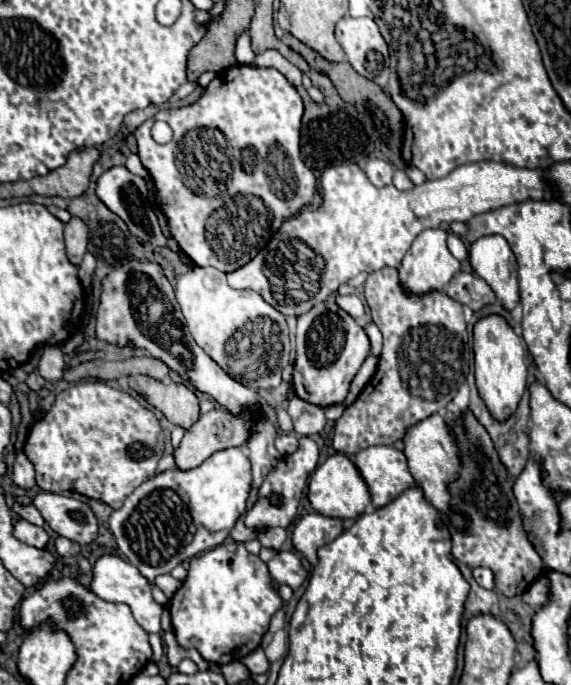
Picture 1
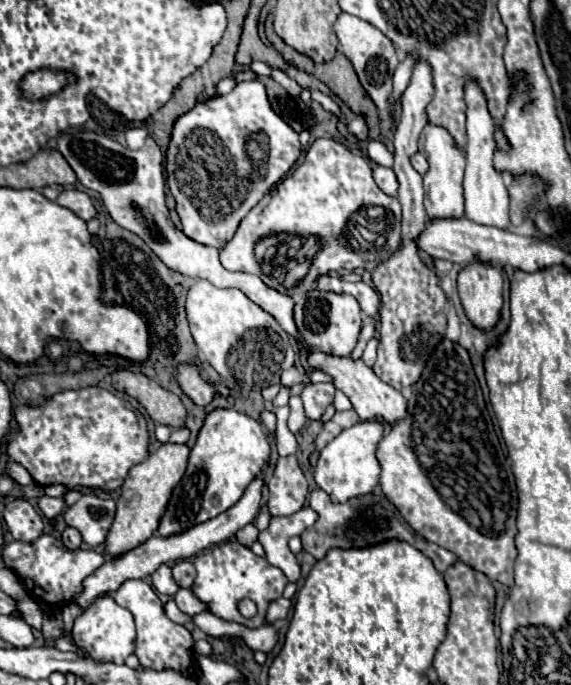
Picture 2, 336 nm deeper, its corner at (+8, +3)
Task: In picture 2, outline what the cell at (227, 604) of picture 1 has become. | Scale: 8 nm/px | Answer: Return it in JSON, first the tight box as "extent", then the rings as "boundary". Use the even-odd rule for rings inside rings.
{"extent":[193,541,287,627],"boundary":[[[225,541],[213,549],[195,555],[193,565],[197,569],[197,579],[193,583],[193,593],[209,605],[209,611],[225,621],[235,621],[247,627],[261,627],[265,623],[267,607],[271,599],[279,599],[287,585],[287,577],[279,567],[273,567],[267,559],[257,557],[249,547],[233,541]],[[249,597],[257,603],[259,613],[253,619],[243,619],[237,611],[237,601]]]}

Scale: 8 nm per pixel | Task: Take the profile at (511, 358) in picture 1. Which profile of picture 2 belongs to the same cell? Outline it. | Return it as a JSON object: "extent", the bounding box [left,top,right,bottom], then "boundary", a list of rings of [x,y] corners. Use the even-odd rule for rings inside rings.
{"extent":[457,261,503,329],"boundary":[[[473,261],[461,267],[457,285],[467,317],[481,329],[493,327],[499,321],[503,305],[501,269],[493,263]]]}

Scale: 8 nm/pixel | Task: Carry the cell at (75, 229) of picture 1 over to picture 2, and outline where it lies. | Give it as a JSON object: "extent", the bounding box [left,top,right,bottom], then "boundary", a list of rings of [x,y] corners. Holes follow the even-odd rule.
{"extent":[57,189,97,221],"boundary":[[[77,189],[61,191],[61,195],[57,197],[57,203],[71,209],[75,215],[83,217],[85,221],[89,221],[89,219],[93,219],[97,215],[91,197],[87,193],[83,193],[83,191],[77,191]]]}

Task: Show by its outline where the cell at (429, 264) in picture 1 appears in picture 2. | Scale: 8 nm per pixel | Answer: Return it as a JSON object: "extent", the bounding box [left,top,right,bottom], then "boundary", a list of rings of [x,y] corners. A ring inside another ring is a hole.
{"extent":[419,125,465,217],"boundary":[[[425,125],[419,137],[419,151],[429,163],[429,171],[423,175],[425,183],[425,209],[429,217],[463,217],[463,171],[465,153],[455,145],[445,127]]]}

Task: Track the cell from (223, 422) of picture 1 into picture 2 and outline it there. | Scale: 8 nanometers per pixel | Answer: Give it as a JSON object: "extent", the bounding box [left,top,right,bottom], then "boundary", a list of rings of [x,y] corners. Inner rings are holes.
{"extent":[105,443,189,557],"boundary":[[[163,443],[155,453],[151,453],[143,463],[129,469],[129,475],[125,479],[125,487],[137,493],[139,497],[119,497],[117,499],[117,515],[109,529],[107,541],[105,541],[105,555],[119,557],[143,541],[147,541],[159,527],[159,521],[167,509],[167,503],[171,499],[173,487],[181,481],[185,467],[187,467],[189,447],[187,445],[173,445]]]}

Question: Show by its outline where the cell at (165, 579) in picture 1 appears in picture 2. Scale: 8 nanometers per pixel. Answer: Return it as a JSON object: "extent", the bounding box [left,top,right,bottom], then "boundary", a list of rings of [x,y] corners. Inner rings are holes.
{"extent":[173,561,195,587],"boundary":[[[177,561],[173,567],[173,579],[177,581],[179,587],[191,587],[195,581],[195,567],[191,561]]]}

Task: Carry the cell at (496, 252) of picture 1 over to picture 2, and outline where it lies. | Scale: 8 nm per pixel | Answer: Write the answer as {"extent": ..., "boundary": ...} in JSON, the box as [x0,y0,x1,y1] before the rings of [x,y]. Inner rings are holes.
{"extent":[465,81,509,229],"boundary":[[[467,81],[465,85],[465,103],[467,103],[467,169],[465,169],[465,215],[471,221],[479,221],[481,225],[495,225],[499,229],[509,227],[509,195],[503,185],[503,177],[493,167],[493,151],[497,147],[493,131],[495,121],[487,109],[487,99],[477,81]]]}

